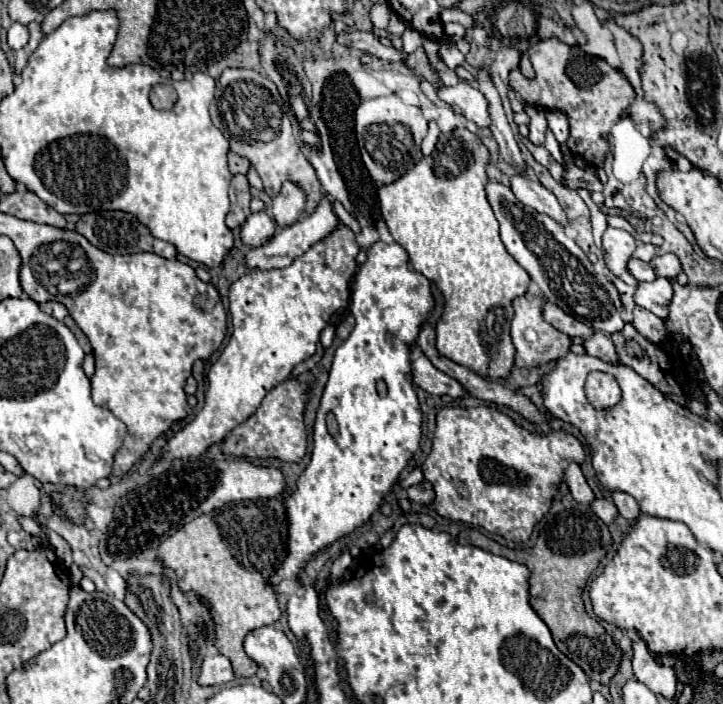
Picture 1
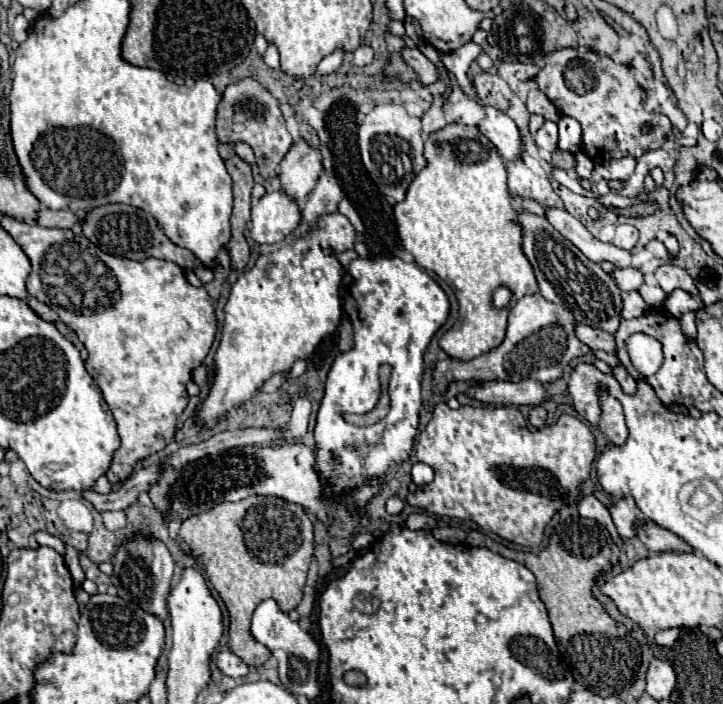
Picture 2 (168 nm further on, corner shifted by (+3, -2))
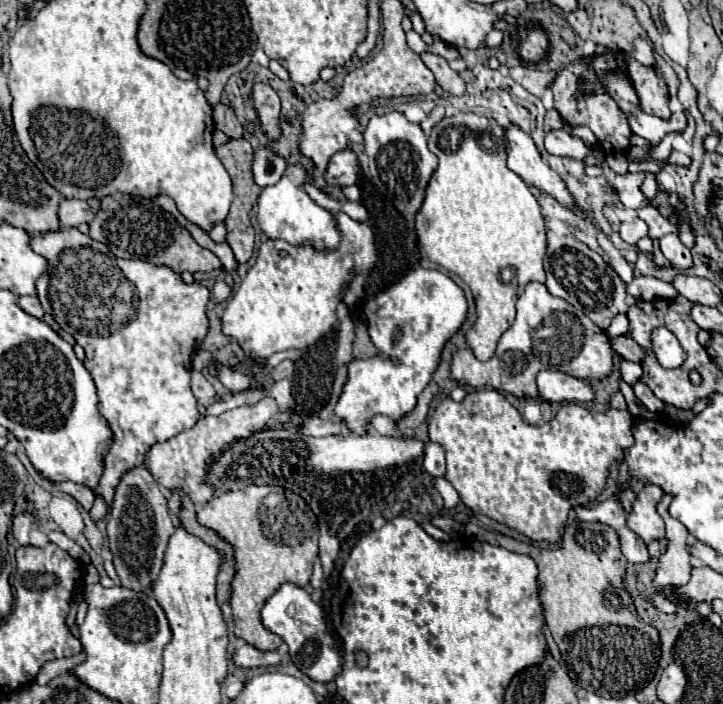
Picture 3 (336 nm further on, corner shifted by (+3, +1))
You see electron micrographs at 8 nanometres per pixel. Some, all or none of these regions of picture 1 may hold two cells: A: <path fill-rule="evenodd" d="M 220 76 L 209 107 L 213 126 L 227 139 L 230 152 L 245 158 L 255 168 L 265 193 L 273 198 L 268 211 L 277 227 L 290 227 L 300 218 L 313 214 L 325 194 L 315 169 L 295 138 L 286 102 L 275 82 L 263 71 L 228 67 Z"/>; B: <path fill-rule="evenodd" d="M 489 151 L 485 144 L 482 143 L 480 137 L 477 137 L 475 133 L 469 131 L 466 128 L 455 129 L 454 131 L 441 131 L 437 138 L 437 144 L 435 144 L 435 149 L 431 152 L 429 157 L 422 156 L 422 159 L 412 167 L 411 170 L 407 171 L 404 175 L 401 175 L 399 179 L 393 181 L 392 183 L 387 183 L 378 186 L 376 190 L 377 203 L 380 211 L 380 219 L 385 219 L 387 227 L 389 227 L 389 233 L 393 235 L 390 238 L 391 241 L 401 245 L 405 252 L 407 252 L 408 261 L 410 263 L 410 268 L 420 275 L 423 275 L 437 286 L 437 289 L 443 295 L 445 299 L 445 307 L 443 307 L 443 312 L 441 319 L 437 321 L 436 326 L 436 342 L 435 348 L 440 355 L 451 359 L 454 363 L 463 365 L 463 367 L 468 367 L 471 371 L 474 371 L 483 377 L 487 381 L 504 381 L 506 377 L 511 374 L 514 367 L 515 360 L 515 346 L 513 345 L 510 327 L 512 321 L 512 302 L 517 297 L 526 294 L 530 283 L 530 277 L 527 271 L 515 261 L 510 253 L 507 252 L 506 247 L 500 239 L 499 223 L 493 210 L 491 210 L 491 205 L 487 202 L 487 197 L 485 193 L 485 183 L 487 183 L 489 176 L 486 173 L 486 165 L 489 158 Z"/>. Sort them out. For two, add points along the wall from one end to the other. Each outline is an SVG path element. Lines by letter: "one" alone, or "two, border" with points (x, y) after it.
A: two, border (274, 198), (286, 181), (292, 182), (303, 194), (304, 207), (301, 213), (302, 217)
B: one

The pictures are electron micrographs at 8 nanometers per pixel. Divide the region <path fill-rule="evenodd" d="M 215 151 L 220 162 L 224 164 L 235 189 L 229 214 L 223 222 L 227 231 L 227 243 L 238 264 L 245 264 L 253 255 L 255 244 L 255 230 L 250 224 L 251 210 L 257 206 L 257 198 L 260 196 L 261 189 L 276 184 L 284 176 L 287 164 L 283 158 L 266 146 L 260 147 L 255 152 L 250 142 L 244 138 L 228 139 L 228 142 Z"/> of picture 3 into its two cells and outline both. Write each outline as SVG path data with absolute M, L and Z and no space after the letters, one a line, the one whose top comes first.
M244 138L228 139L228 142L225 142L223 146L215 149L215 151L220 162L224 164L235 189L229 214L223 222L227 231L227 243L230 245L238 264L245 264L250 260L254 251L255 230L250 224L250 215L252 214L251 210L257 206L257 198L260 196L261 191L260 187L254 182L251 170L255 151L250 142Z
M260 147L253 155L254 182L260 189L272 186L284 176L286 161L268 147Z

